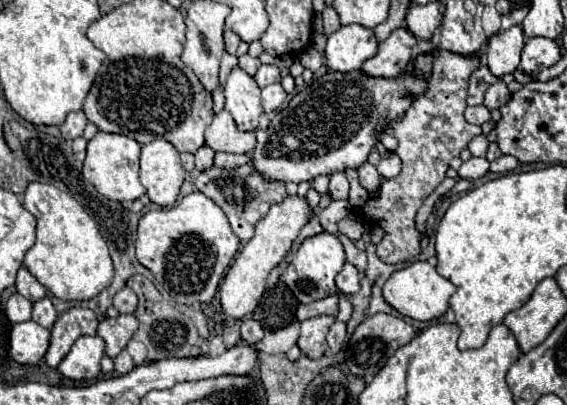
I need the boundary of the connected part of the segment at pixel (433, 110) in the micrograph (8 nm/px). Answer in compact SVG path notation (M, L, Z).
M433 49L431 55L433 67L425 93L411 95L411 107L401 119L389 119L383 123L383 131L389 129L397 139L397 149L393 153L401 157L403 169L397 177L385 179L379 187L379 195L369 197L357 209L361 219L381 225L385 235L377 245L377 255L385 263L407 263L419 255L421 235L415 229L415 213L445 179L449 161L457 157L473 137L481 135L481 127L467 123L463 111L467 107L465 99L469 75L479 67L483 51L477 53L477 57L461 57L459 53L449 53L445 49Z

